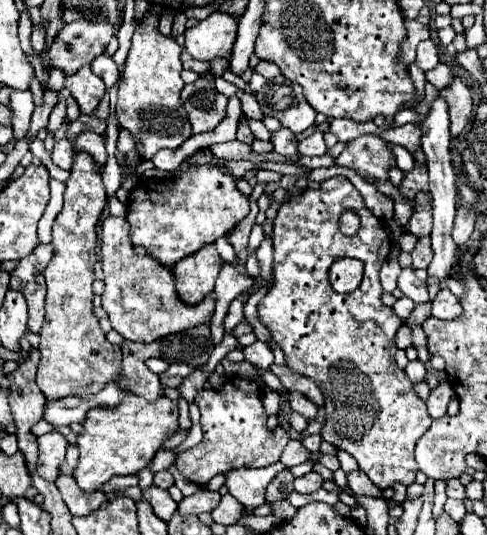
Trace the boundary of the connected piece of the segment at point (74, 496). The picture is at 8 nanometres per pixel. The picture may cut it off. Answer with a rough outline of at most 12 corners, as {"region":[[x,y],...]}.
{"region":[[60,475],[56,487],[72,515],[90,515],[106,501],[102,491],[84,493],[74,477]]}

